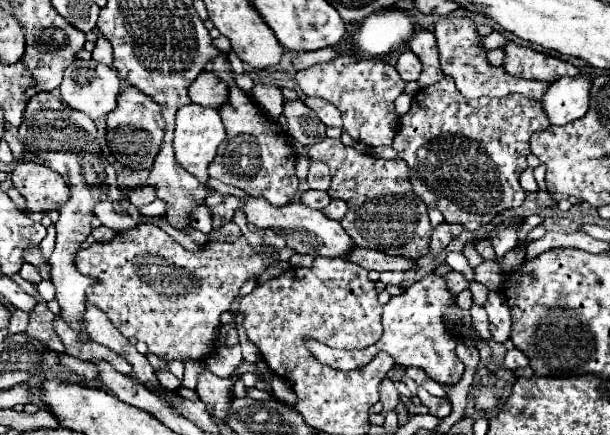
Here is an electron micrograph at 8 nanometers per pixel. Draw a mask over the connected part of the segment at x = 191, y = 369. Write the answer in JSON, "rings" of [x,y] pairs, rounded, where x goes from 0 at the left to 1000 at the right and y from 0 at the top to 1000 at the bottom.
{"rings":[[[308,825],[308,834],[302,834],[302,844],[305,844],[305,853],[302,853],[302,876],[298,876],[298,885],[308,890],[308,894],[318,894],[318,890],[321,890],[321,876],[325,876],[325,857],[328,857],[338,839],[334,839],[334,830],[321,834],[321,830]]]}

